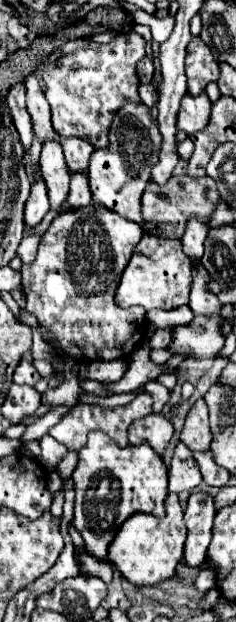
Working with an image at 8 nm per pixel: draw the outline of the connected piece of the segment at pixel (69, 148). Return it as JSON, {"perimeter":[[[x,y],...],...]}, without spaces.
{"perimeter":[[[78,136],[60,138],[60,144],[64,148],[64,156],[70,172],[88,172],[88,160],[94,148],[88,146],[88,142],[80,140]]]}

